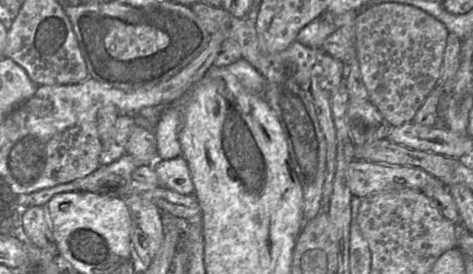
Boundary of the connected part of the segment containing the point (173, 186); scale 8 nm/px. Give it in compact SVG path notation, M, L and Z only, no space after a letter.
M182 154L172 159L157 159L151 166L159 178L160 186L179 194L193 194L192 176Z

